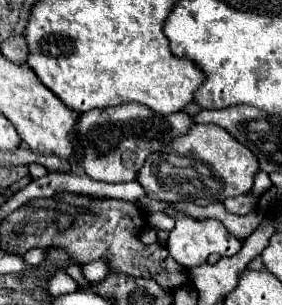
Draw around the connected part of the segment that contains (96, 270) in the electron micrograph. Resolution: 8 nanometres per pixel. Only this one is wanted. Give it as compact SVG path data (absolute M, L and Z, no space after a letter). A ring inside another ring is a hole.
M91 263L91 265L83 265L83 277L89 283L101 283L107 277L107 263Z

